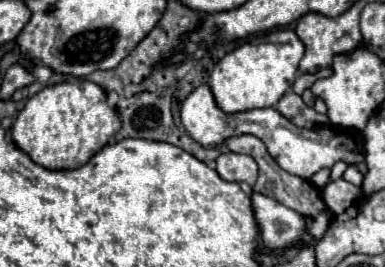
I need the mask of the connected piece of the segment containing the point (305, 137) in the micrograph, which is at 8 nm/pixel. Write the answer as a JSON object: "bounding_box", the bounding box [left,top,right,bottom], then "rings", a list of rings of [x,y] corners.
{"bounding_box":[180,84,366,178],"rings":[[[202,84],[196,88],[182,104],[180,108],[180,120],[190,134],[190,138],[204,148],[216,148],[222,146],[228,138],[240,136],[240,134],[252,134],[260,138],[272,158],[278,162],[278,166],[290,174],[296,174],[300,178],[312,178],[318,170],[322,168],[332,168],[338,160],[346,160],[352,166],[360,168],[360,172],[366,172],[364,164],[364,140],[360,144],[360,134],[352,130],[340,130],[334,126],[320,126],[314,130],[306,128],[296,128],[288,118],[284,118],[278,110],[274,108],[260,108],[260,110],[248,110],[248,112],[238,112],[238,114],[226,114],[222,112],[214,96],[208,88],[208,84]]]}

